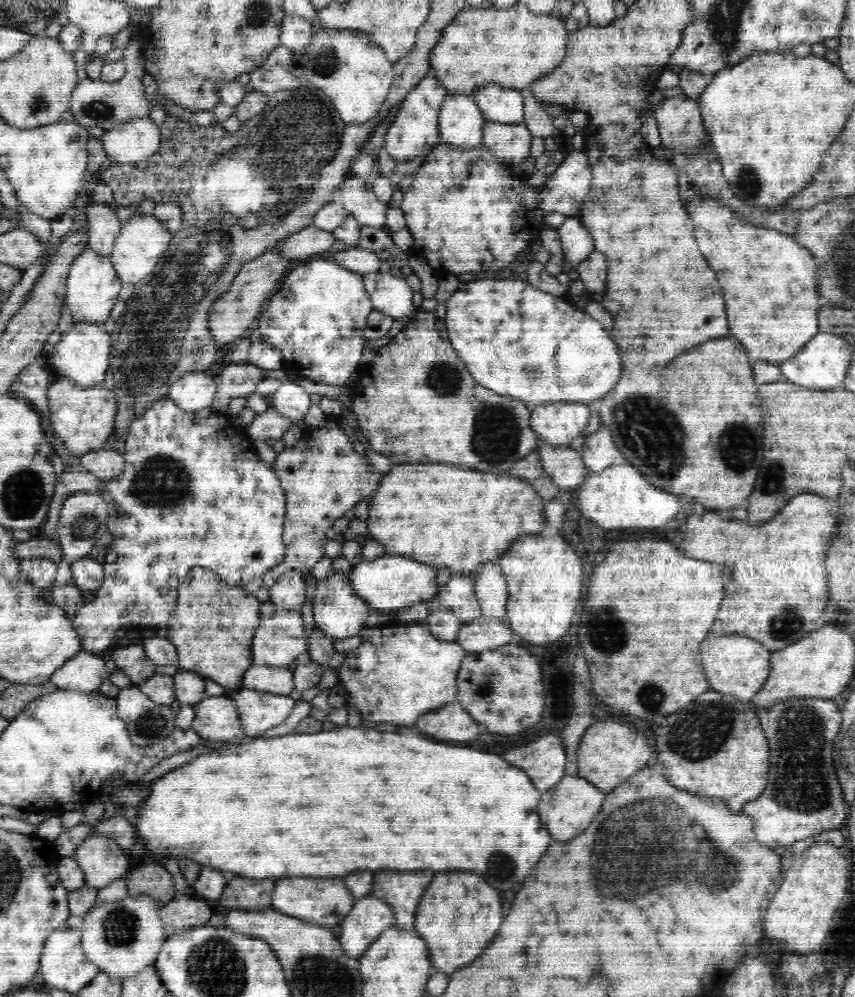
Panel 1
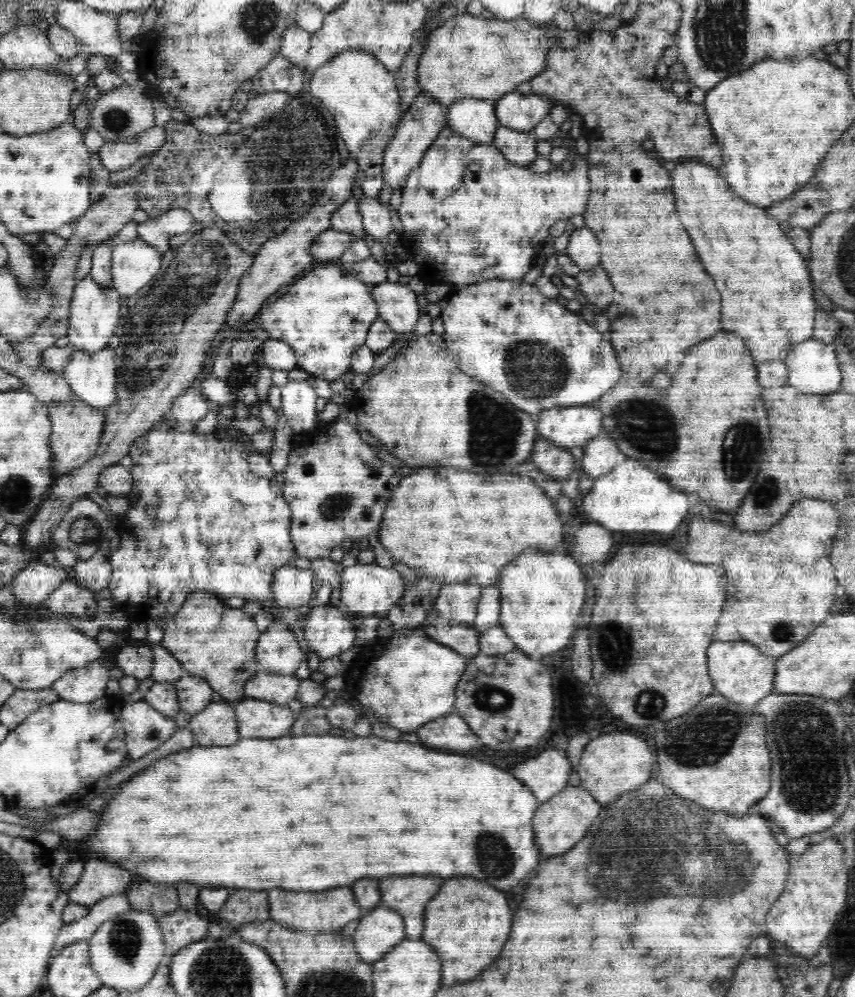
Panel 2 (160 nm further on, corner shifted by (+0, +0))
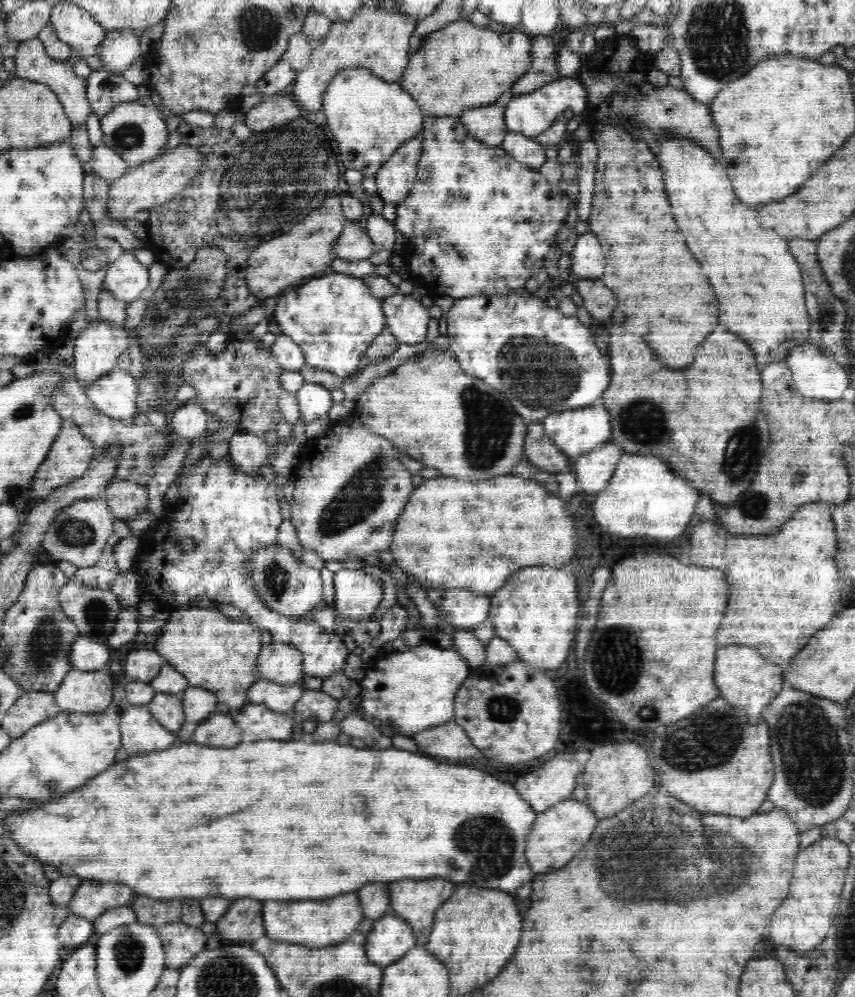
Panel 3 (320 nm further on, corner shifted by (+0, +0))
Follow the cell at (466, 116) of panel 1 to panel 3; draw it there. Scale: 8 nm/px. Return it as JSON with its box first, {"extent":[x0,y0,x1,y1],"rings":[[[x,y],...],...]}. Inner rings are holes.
{"extent":[458,89,514,147],"rings":[[[511,89],[490,105],[469,107],[461,113],[458,121],[466,131],[488,147],[500,147],[509,130],[505,126],[505,106],[514,98]]]}

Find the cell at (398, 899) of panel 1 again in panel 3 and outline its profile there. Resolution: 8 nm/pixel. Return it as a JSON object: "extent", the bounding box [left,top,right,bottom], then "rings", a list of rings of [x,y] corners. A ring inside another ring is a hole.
{"extent":[390,880,452,946],"rings":[[[400,880],[390,884],[390,912],[406,920],[416,944],[424,946],[432,930],[432,912],[452,896],[452,882],[446,880]]]}

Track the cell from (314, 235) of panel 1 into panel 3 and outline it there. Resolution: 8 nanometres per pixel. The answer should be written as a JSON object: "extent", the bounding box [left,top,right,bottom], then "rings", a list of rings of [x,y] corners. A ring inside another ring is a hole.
{"extent":[334,221,375,260],"rings":[[[347,221],[342,234],[334,242],[334,255],[346,260],[372,256],[375,250],[375,245],[370,235],[366,233],[363,222]]]}

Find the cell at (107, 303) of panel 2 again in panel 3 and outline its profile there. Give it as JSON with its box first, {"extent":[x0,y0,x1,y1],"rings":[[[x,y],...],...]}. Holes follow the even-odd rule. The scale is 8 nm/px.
{"extent":[74,320,128,385],"rings":[[[98,320],[94,326],[88,326],[74,346],[74,380],[84,385],[104,376],[117,366],[120,353],[128,346],[128,331],[124,327]]]}

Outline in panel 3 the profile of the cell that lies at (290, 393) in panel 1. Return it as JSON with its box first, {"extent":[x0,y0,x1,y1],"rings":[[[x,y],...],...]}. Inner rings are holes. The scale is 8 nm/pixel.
{"extent":[297,382,335,424],"rings":[[[304,382],[297,394],[299,404],[300,418],[304,424],[309,424],[328,414],[330,406],[335,402],[332,401],[330,391],[321,384],[313,382]]]}

